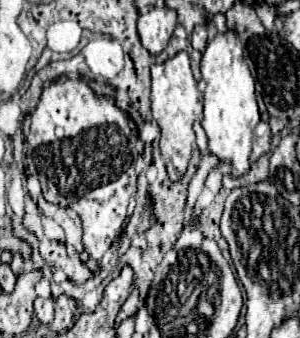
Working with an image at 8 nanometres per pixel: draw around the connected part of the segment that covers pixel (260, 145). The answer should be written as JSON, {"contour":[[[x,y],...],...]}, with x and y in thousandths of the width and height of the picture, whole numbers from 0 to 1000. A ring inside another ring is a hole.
{"contour":[[[877,355],[857,367],[857,379],[843,391],[843,438],[837,438],[830,473],[850,479],[863,462],[890,456],[897,438],[903,438],[903,385],[897,385],[897,367]]]}

